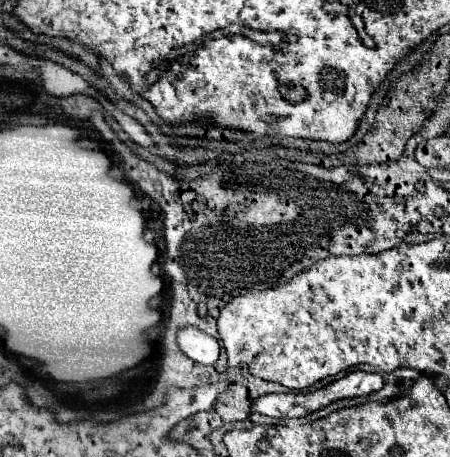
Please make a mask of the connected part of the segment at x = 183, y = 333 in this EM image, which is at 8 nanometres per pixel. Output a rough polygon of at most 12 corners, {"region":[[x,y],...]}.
{"region":[[181,328],[177,338],[191,360],[211,364],[219,342],[197,328]]}

